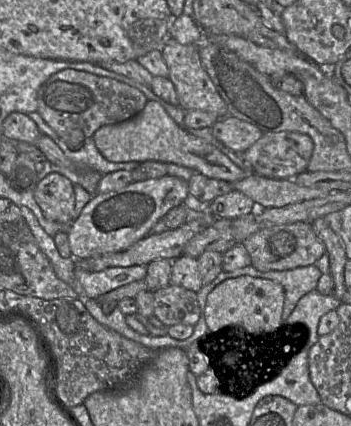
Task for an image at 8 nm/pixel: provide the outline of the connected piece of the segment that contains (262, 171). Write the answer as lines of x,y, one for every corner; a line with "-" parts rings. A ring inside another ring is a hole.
266,133
246,151
246,155
255,174
283,180
293,179
306,171
313,149
313,140
308,135

